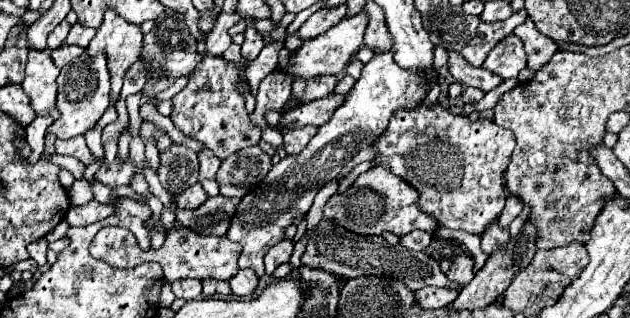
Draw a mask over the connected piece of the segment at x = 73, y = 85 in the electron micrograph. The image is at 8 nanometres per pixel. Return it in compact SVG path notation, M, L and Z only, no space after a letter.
M84 52L80 58L72 60L72 64L66 64L60 70L58 76L58 110L62 116L54 120L54 124L48 128L48 132L56 134L58 138L74 138L78 134L86 134L92 124L100 120L100 116L106 112L110 100L110 74L106 66L106 54L98 52L96 56L90 56Z

